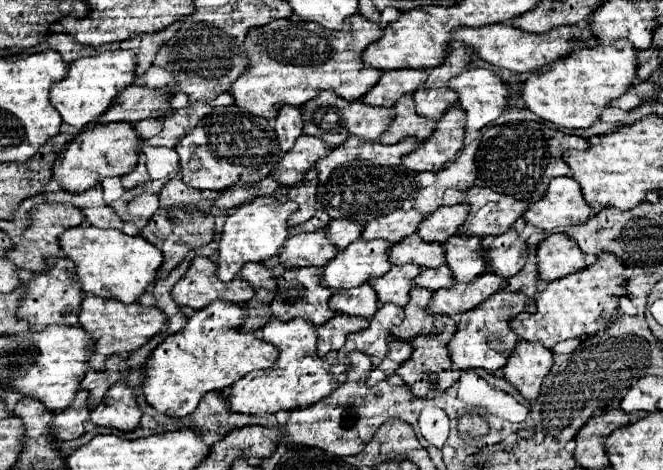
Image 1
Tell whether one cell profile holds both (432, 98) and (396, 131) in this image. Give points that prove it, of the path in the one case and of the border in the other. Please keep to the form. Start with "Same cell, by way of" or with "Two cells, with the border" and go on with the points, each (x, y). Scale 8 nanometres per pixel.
Two cells, with the border (413, 95), (415, 111), (420, 116), (435, 121)

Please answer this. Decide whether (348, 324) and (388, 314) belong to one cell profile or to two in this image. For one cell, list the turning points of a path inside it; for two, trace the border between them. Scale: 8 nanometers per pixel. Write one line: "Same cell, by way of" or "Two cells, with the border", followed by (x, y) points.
Two cells, with the border (347, 339), (347, 337), (350, 334), (362, 331), (364, 328), (367, 328), (367, 325), (369, 324), (369, 319)

